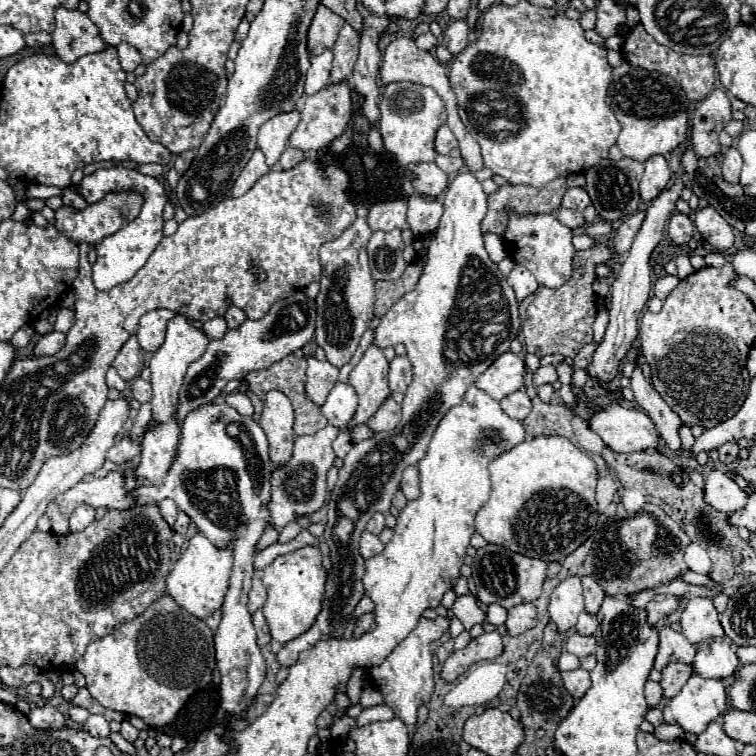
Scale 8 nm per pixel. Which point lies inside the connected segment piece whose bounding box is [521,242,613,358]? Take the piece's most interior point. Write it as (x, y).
(559, 320)

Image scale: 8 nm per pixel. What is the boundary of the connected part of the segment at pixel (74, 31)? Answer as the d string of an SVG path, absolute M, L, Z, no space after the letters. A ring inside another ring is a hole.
M55 10L55 32L53 36L53 50L59 60L73 64L85 54L101 52L107 48L105 40L99 36L97 26L89 20L87 14L79 10Z

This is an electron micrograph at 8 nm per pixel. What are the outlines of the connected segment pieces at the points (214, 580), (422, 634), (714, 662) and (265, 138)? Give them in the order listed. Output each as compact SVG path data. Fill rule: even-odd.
M199 532L189 540L187 550L179 556L171 574L167 576L167 592L183 610L205 620L215 610L221 610L227 586L229 586L231 564L233 564L231 548L219 550Z
M421 618L417 628L395 646L391 656L381 664L371 668L371 678L377 690L383 694L384 702L395 712L397 718L403 722L417 722L417 708L425 702L429 702L433 692L433 656L429 644L439 640L443 632L447 632L449 620L437 618L437 620L425 620Z
M713 638L699 646L693 668L703 678L725 678L737 670L737 654L729 640Z
M293 110L293 112L279 114L261 126L257 146L265 154L265 162L269 168L279 160L279 156L285 150L289 136L297 128L297 124L299 124L299 112Z

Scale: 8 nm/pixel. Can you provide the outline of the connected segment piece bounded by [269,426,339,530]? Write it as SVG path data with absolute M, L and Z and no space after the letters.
M327 426L311 436L297 436L291 460L287 462L287 466L277 468L273 472L269 512L271 512L271 522L277 530L283 530L285 524L289 524L291 520L297 520L295 514L301 514L301 516L313 514L323 506L325 494L327 494L327 470L333 466L333 460L335 460L331 444L337 438L337 434L339 434L339 428Z

